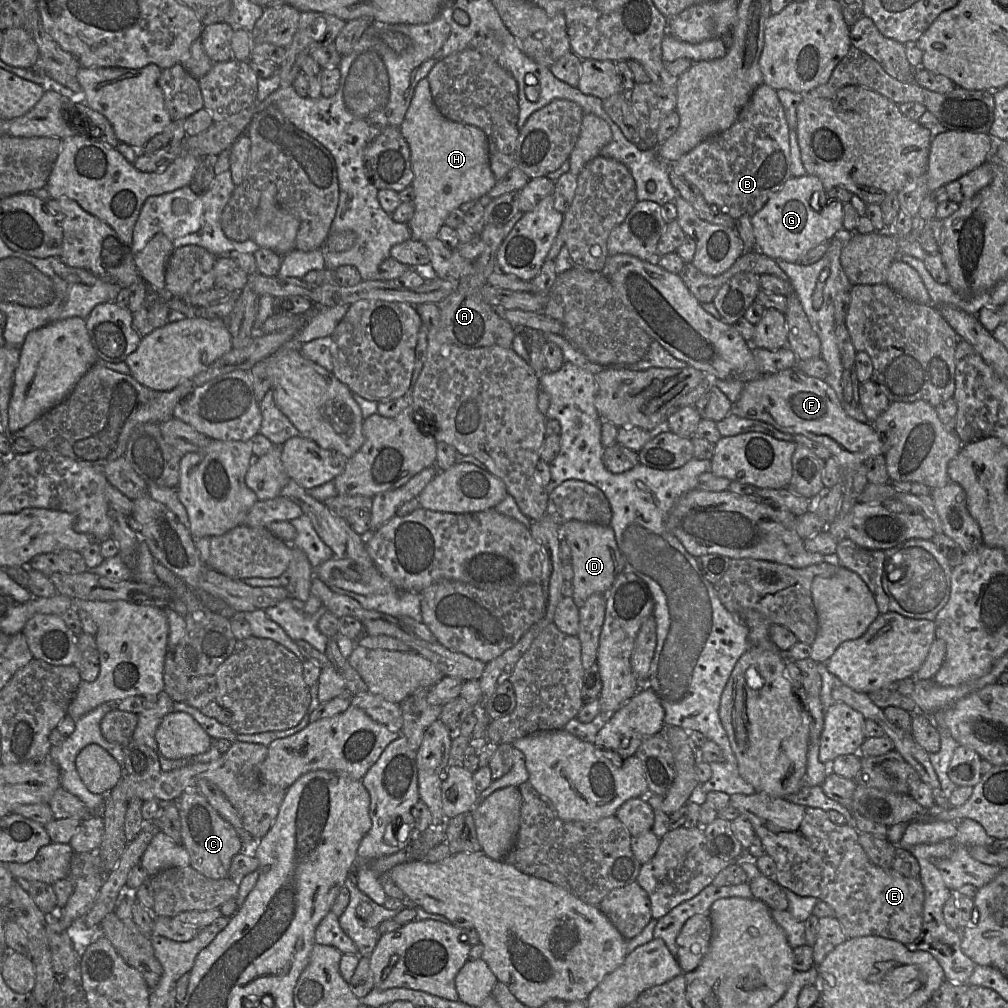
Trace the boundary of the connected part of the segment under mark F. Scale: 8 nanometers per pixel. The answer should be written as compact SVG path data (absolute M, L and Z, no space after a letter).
M789 368L744 383L744 389L732 412L739 417L771 424L777 430L791 435L804 435L826 447L841 467L841 480L810 499L809 511L816 513L827 525L837 514L844 481L851 468L871 457L884 455L885 443L871 423L861 423L842 408L834 390L824 381L808 376L797 368Z

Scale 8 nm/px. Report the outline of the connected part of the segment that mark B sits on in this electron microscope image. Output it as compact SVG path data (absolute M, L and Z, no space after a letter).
M762 84L741 109L735 123L721 134L706 138L694 149L672 161L676 174L694 184L711 206L734 219L752 216L761 210L769 199L791 179L789 128L784 108L776 90Z

